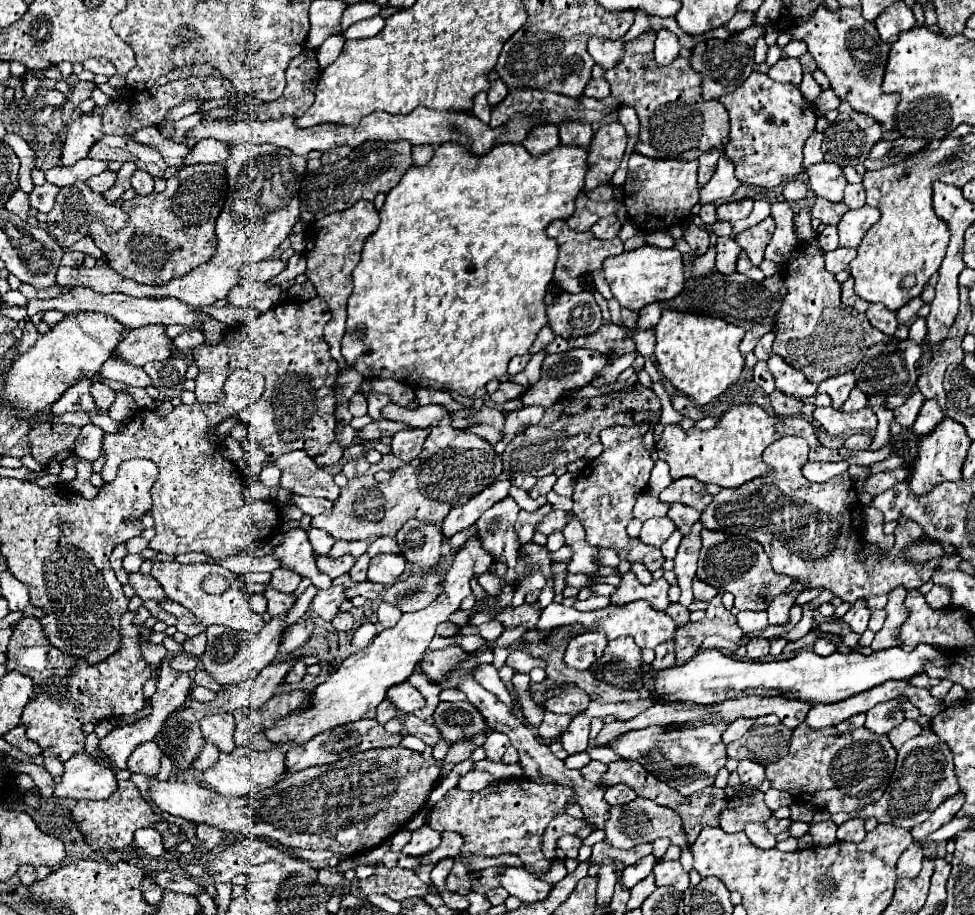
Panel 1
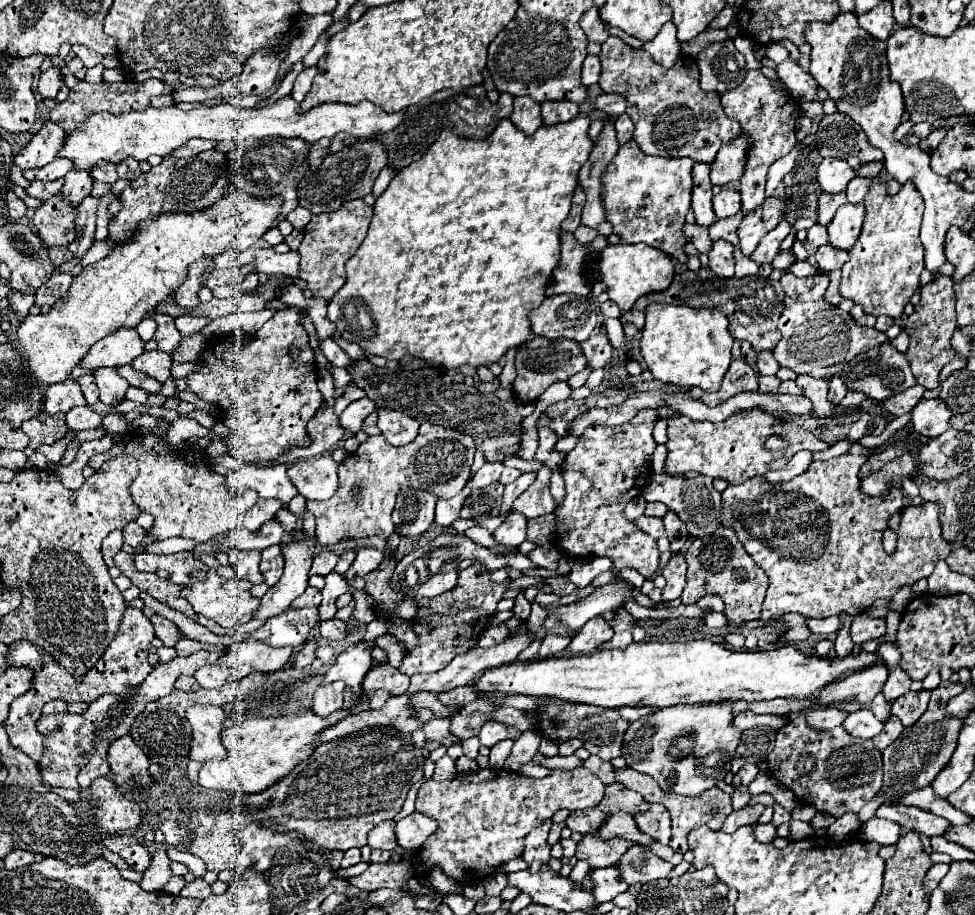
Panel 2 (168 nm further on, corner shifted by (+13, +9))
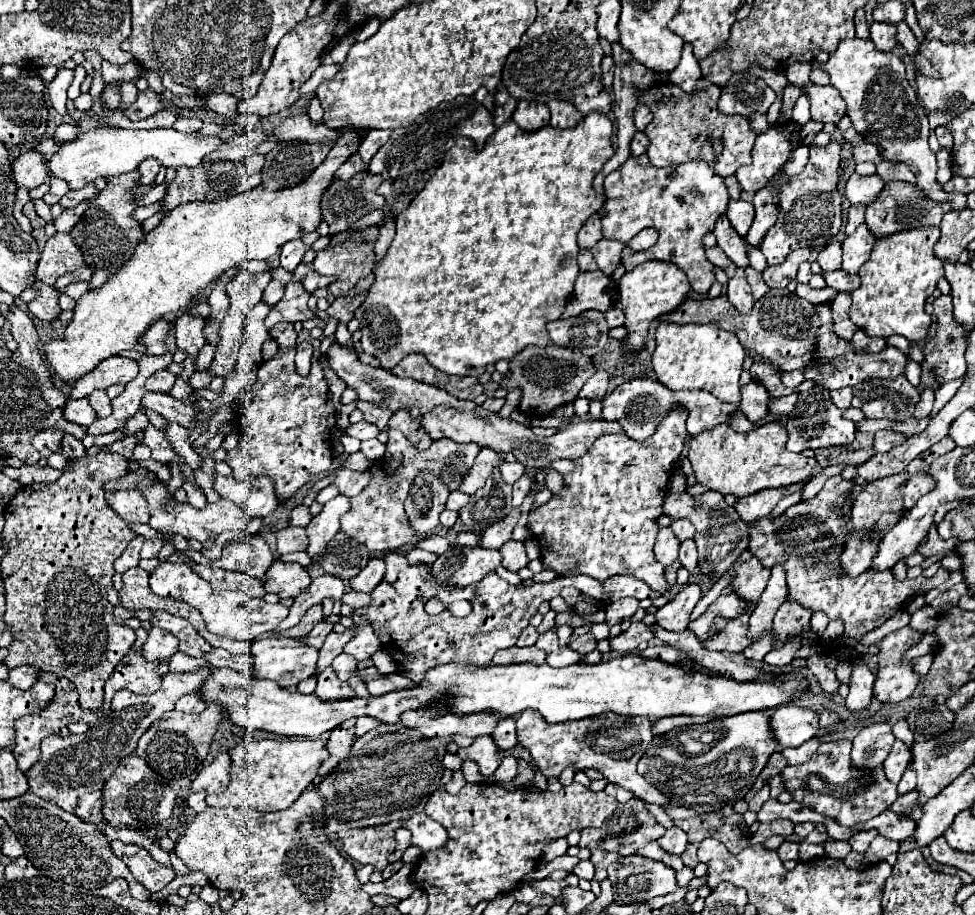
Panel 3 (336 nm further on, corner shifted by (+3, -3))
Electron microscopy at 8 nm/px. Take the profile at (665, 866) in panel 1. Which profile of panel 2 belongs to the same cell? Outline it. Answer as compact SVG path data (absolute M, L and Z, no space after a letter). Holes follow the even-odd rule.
M631 846L615 866L619 868L619 878L629 886L643 886L651 880L667 878L673 870L673 864L661 860L643 846Z

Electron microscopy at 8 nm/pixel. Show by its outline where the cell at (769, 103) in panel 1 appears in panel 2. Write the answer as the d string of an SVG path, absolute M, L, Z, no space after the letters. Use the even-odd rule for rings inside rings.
M749 70L743 84L735 90L729 90L727 94L721 94L723 108L731 120L737 120L743 126L743 134L753 138L751 150L747 154L747 166L745 174L741 178L741 198L743 198L743 214L749 214L757 210L765 202L765 182L767 182L767 170L769 166L779 160L781 156L789 154L793 146L797 144L795 138L795 124L801 116L799 102L791 98L785 90L781 90L773 80L765 78L757 70Z

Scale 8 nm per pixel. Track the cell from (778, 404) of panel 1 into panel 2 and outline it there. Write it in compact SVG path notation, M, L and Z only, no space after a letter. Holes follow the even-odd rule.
M759 376L759 392L777 392L781 380L775 376Z

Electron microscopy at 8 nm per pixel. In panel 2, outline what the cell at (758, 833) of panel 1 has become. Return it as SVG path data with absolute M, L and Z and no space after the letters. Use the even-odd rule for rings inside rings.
M755 824L755 838L759 842L773 842L777 838L777 828L773 824Z

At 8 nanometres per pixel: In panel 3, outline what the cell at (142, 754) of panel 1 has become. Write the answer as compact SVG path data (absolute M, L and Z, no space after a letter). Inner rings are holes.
M135 754L121 760L113 776L105 782L103 792L105 792L105 802L103 802L105 820L109 820L115 828L129 826L133 830L153 830L153 826L171 816L177 798L177 794L163 784L161 776L155 774L147 766L147 762Z

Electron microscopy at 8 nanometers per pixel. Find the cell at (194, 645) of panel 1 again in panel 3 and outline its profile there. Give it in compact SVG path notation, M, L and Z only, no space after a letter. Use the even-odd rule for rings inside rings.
M151 628L149 638L143 648L143 656L153 662L153 660L169 660L177 652L177 638L161 628Z

